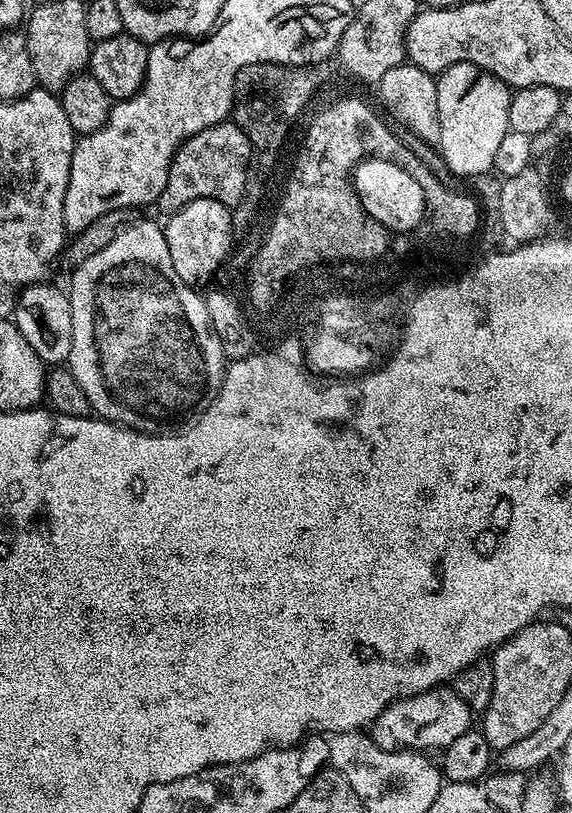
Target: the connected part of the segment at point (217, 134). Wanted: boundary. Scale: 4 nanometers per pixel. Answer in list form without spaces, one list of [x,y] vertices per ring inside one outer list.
[[[228,122],[215,124],[191,136],[177,150],[166,174],[166,186],[162,186],[162,194],[156,199],[157,209],[161,208],[164,214],[171,214],[198,198],[210,198],[229,206],[239,202],[234,194],[230,196],[228,192],[234,192],[234,186],[244,184],[244,167],[248,163],[244,152],[234,152],[234,146],[222,146],[226,132],[230,132]]]

